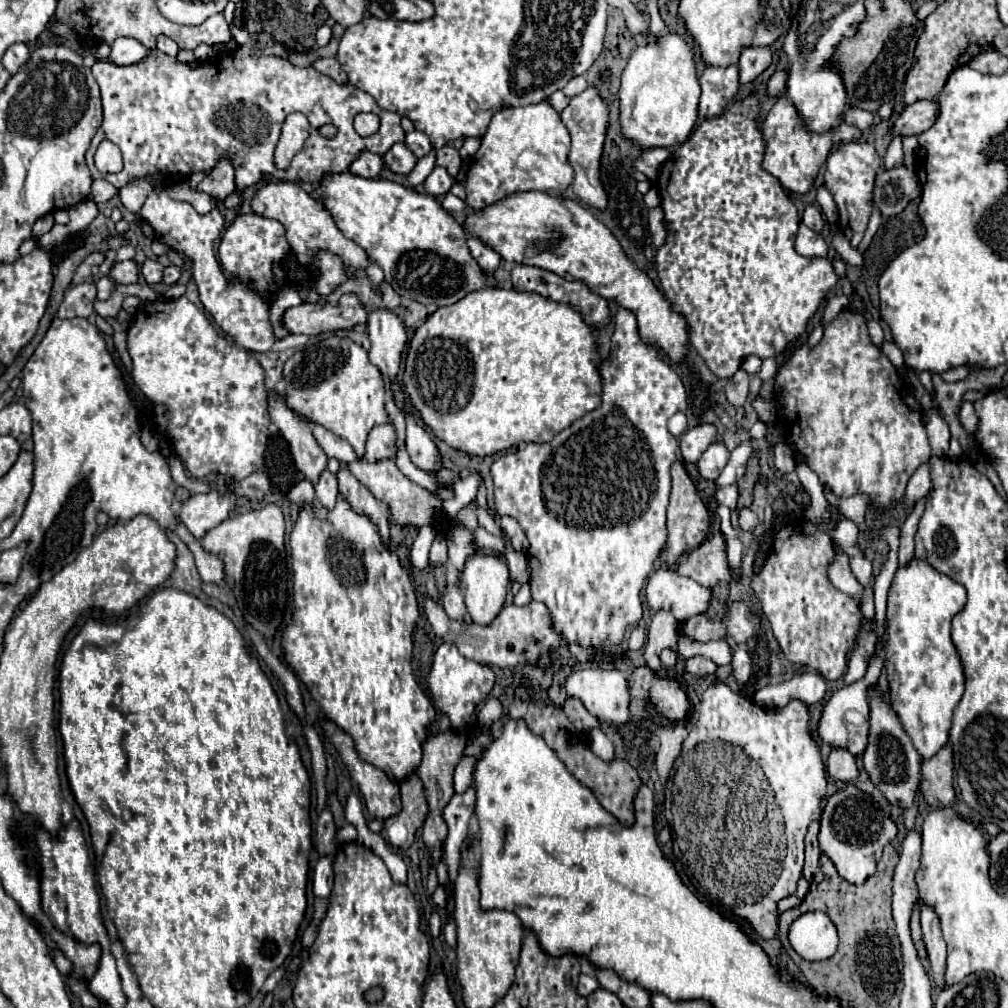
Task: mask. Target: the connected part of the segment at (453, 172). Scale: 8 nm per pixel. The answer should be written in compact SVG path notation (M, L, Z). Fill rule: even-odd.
M452 144L442 146L442 148L436 152L436 164L442 166L442 168L446 168L448 174L450 174L452 178L456 178L458 172L460 172L460 168L462 168L462 158L460 158L460 154L458 154L458 148L454 148Z

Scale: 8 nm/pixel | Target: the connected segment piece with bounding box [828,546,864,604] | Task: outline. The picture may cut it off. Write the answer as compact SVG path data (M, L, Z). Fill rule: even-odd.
M834 546L834 550L836 550L836 556L828 566L828 578L838 590L842 590L844 594L852 596L860 604L862 598L864 598L864 586L856 580L856 576L850 570L848 554L840 552L840 546Z

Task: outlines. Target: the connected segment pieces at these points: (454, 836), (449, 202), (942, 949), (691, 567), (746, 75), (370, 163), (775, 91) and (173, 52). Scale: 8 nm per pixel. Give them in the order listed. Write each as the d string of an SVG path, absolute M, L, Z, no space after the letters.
M472 786L464 794L454 794L448 806L444 808L444 820L448 824L448 838L446 838L446 864L450 870L450 888L458 874L460 866L460 846L468 836L468 820L474 812L476 792Z
M446 194L444 200L442 200L442 206L444 206L448 212L458 212L458 210L464 210L464 208L466 208L464 200L456 198L454 194Z
M928 906L920 908L920 922L922 922L922 940L928 952L930 962L930 978L942 990L944 988L944 968L946 968L946 946L940 934L940 922L936 912Z
M716 534L710 540L706 540L700 548L690 552L686 560L680 562L676 572L696 580L700 586L710 586L712 582L718 582L726 574L730 578L730 570L726 568L728 568L726 542L720 534Z
M750 46L744 48L738 60L738 70L740 70L740 84L750 84L756 76L760 76L772 62L770 48L762 46Z
M364 152L356 162L352 162L350 170L364 178L378 178L380 172L384 170L384 158L372 152Z
M776 72L770 80L768 80L768 94L770 96L780 96L786 88L786 78L788 74L786 72Z
M158 38L158 44L156 44L156 48L158 48L160 52L164 52L164 54L172 56L172 58L176 58L176 56L178 56L178 52L180 52L178 44L176 44L174 40L170 40L170 38Z

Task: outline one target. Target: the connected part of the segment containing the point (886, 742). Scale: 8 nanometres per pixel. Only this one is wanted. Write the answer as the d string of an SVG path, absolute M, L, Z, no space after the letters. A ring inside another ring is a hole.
M878 684L868 686L868 700L870 700L870 734L868 746L862 756L864 772L890 804L898 802L898 806L906 810L914 804L918 786L922 782L922 756L916 752L912 738L904 730L898 714L894 712L890 700L884 698Z

